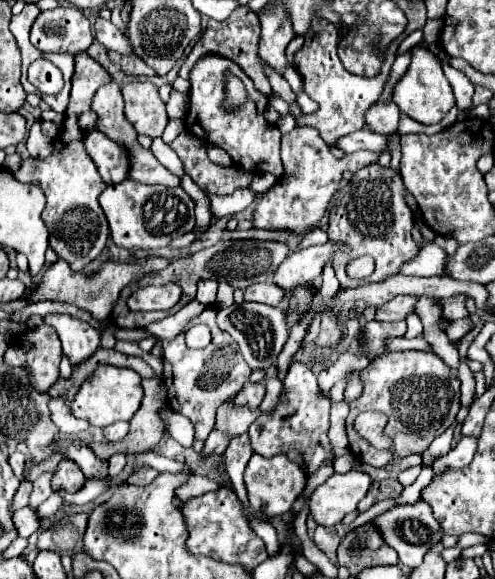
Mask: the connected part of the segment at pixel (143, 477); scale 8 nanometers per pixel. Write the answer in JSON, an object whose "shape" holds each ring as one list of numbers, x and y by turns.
{"shape":[[139,468,137,472,133,472,133,484,147,486,147,484,151,484,157,476,159,476,159,472,153,470,153,468]]}

